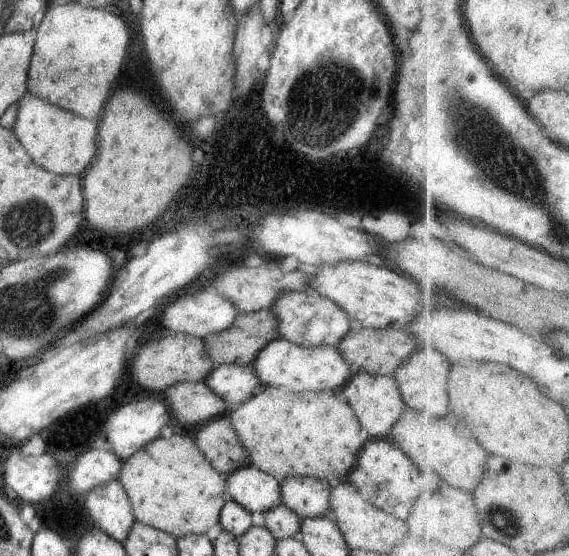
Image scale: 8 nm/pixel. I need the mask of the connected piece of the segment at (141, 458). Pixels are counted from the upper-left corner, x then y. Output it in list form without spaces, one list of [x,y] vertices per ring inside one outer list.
[[[177,429],[171,437],[159,436],[147,443],[145,449],[139,449],[135,455],[122,460],[118,479],[130,499],[136,521],[165,531],[176,539],[185,535],[203,535],[217,527],[223,505],[231,500],[224,476],[213,469],[193,439]]]

